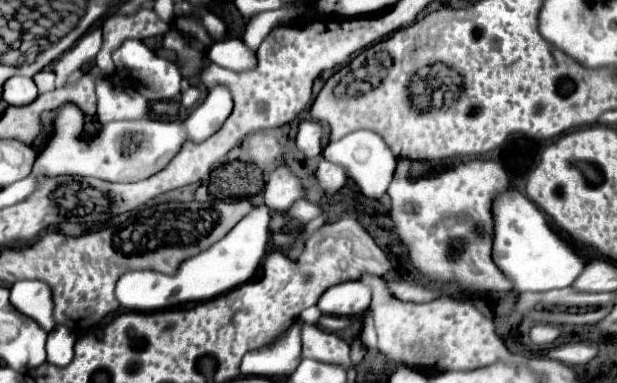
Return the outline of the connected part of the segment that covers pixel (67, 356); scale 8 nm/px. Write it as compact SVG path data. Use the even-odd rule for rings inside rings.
M57 325L47 337L47 361L57 367L67 367L73 359L75 341L77 335L69 327Z

